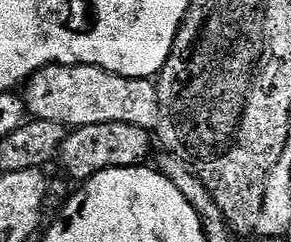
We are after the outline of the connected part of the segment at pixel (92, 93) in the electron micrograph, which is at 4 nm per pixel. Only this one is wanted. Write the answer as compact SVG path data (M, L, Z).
M50 64L40 69L25 85L24 99L31 117L60 122L70 130L100 122L128 122L147 130L158 127L158 90L153 79L117 76L91 64Z

